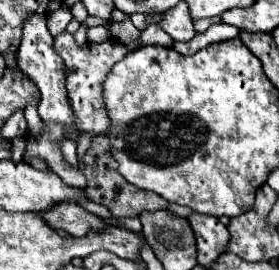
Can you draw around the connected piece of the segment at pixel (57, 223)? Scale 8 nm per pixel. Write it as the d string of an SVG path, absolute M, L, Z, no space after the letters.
M55 205L51 213L39 215L43 217L43 221L47 221L47 225L51 225L51 229L63 229L73 237L85 237L87 231L105 227L105 223L97 215L81 209L79 205Z

